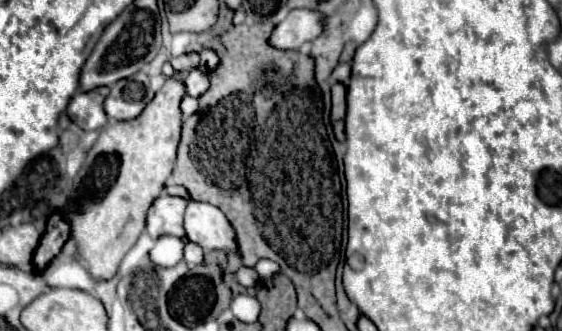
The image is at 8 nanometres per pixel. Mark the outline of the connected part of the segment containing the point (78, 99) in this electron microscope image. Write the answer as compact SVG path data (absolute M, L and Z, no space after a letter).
M98 87L98 89L88 91L88 93L76 93L70 99L70 105L66 109L70 121L84 131L102 129L108 123L106 111L102 107L106 95L108 95L106 87Z

